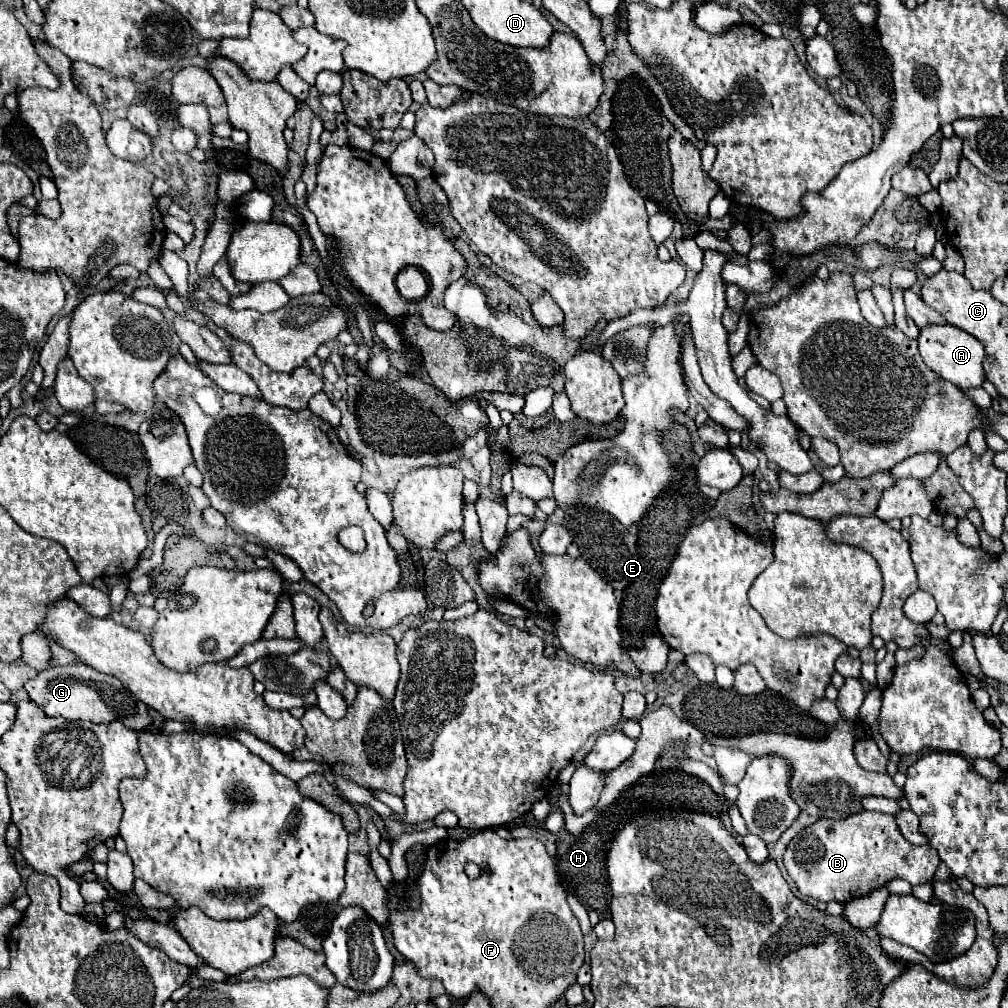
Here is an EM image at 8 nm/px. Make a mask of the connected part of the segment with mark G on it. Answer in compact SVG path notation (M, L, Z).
M84 662L52 666L40 672L26 682L26 692L30 700L42 706L48 716L62 716L66 720L90 720L96 724L122 720L130 730L142 730L152 724L146 704L134 698L134 694L126 690L118 678L102 674Z

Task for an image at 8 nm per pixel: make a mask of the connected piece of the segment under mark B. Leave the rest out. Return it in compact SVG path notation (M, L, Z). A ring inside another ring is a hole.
M860 812L844 820L820 818L818 822L814 822L812 826L796 834L784 852L784 868L788 876L796 882L798 892L802 896L822 900L822 902L836 900L840 904L850 902L852 898L858 898L860 894L868 894L868 890L876 890L876 886L886 886L894 878L904 878L914 886L922 882L932 882L938 864L940 864L940 858L934 848L912 846L900 834L896 816L884 814L884 812Z

